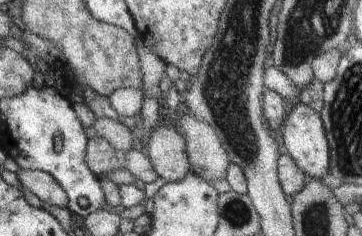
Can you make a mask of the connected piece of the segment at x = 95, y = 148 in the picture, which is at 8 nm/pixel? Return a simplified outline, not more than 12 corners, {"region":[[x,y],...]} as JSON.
{"region":[[99,136],[87,141],[85,161],[102,181],[125,169],[125,151]]}

